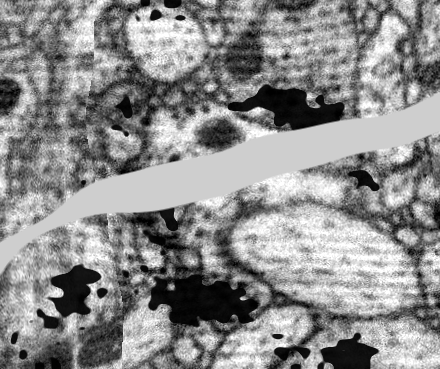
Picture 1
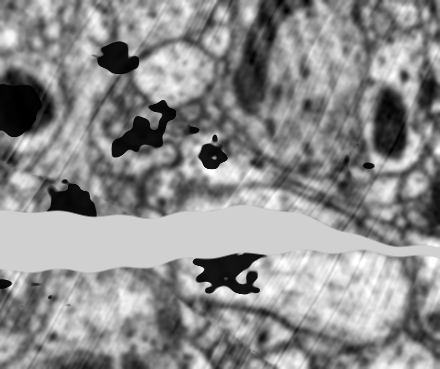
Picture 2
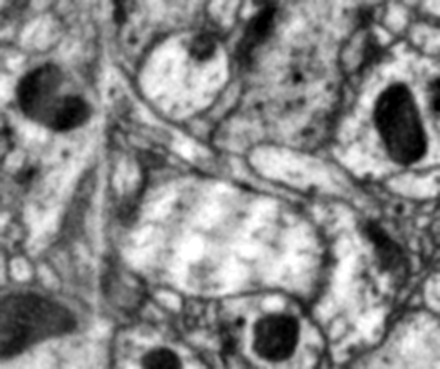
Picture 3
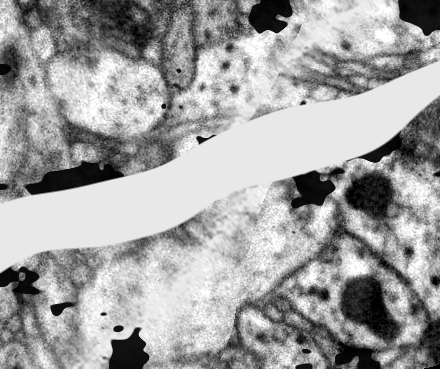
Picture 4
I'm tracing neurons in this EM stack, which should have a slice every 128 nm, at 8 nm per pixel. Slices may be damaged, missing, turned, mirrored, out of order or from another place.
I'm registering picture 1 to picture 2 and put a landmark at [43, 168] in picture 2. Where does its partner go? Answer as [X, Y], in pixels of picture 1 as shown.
[25, 166]

